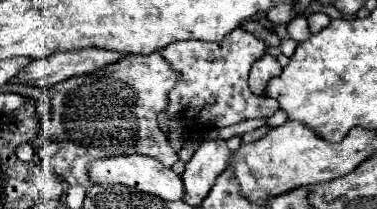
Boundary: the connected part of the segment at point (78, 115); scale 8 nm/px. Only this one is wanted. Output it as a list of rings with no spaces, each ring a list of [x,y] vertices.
[[[154,52],[148,56],[128,54],[102,70],[52,86],[48,90],[52,120],[48,124],[48,138],[40,150],[42,160],[70,186],[82,184],[84,188],[94,184],[88,176],[88,164],[94,160],[120,154],[144,154],[164,166],[172,166],[178,154],[170,146],[168,134],[160,130],[156,114],[168,108],[168,92],[176,80],[178,72]]]

